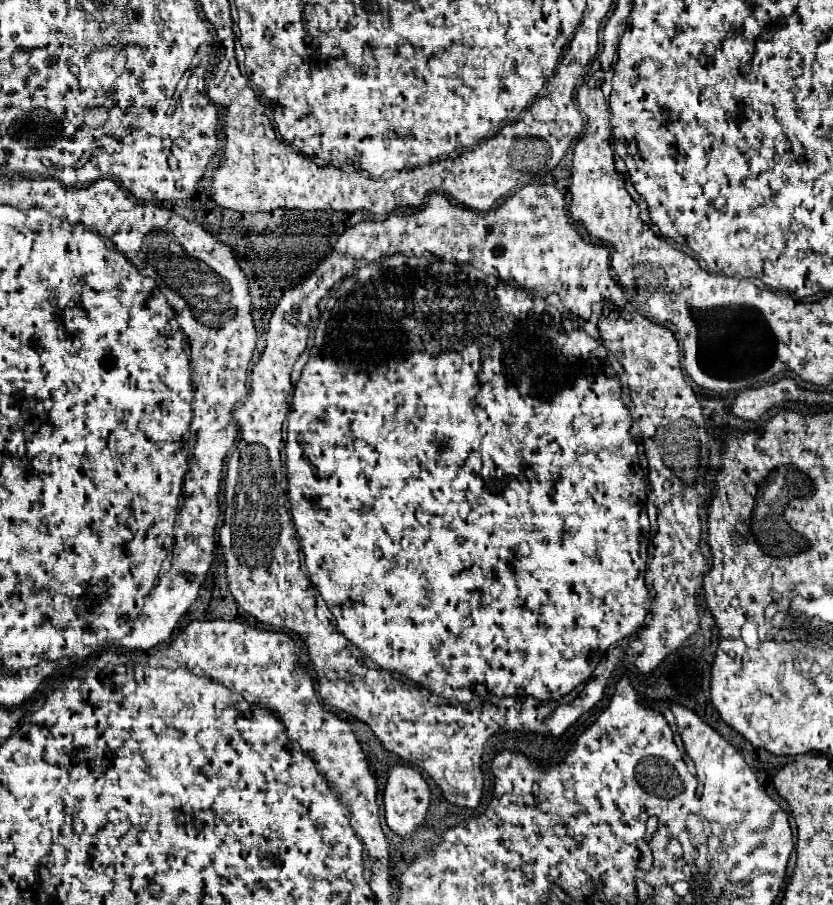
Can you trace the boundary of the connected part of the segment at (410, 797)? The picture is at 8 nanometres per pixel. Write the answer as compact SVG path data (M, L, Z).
M394 765L388 771L384 789L386 825L400 837L412 837L424 823L430 805L430 789L422 775L404 765Z

